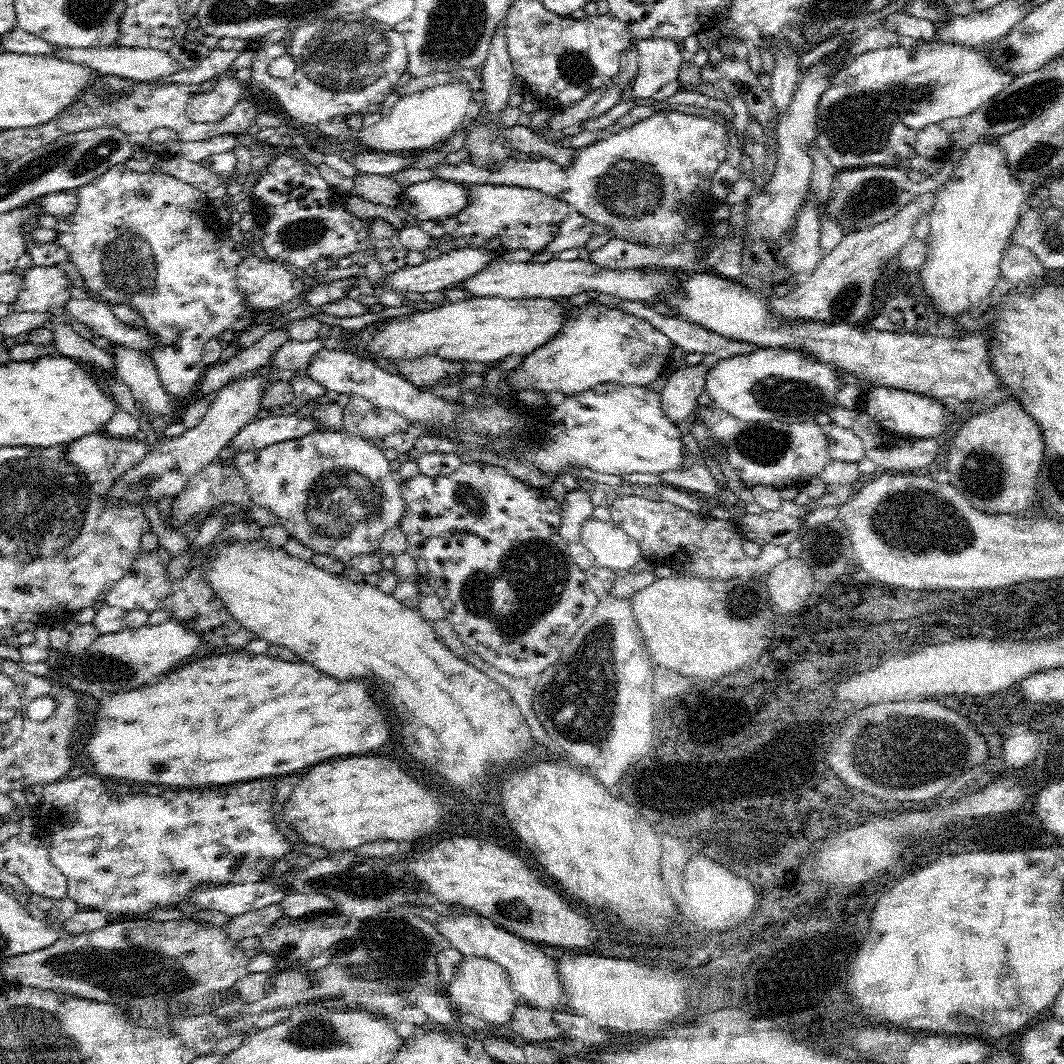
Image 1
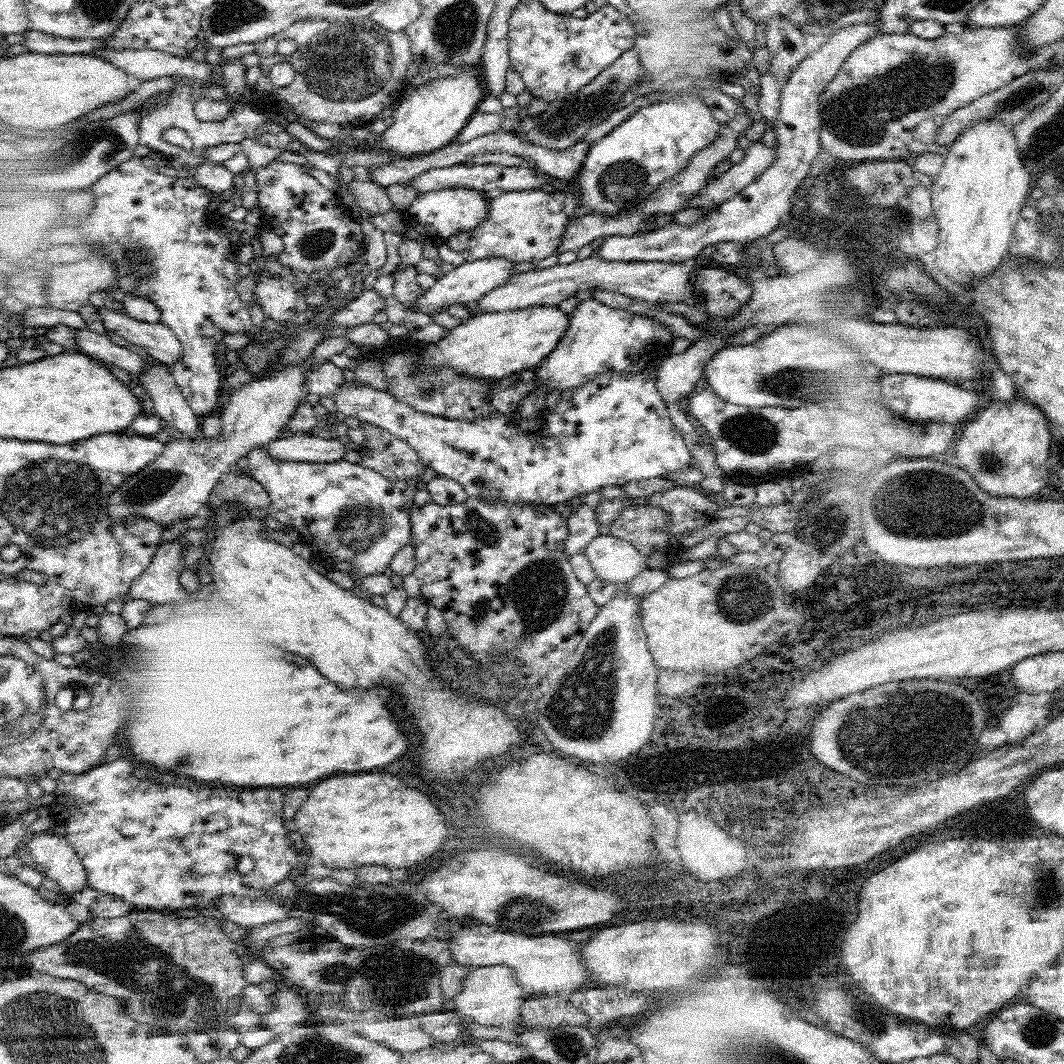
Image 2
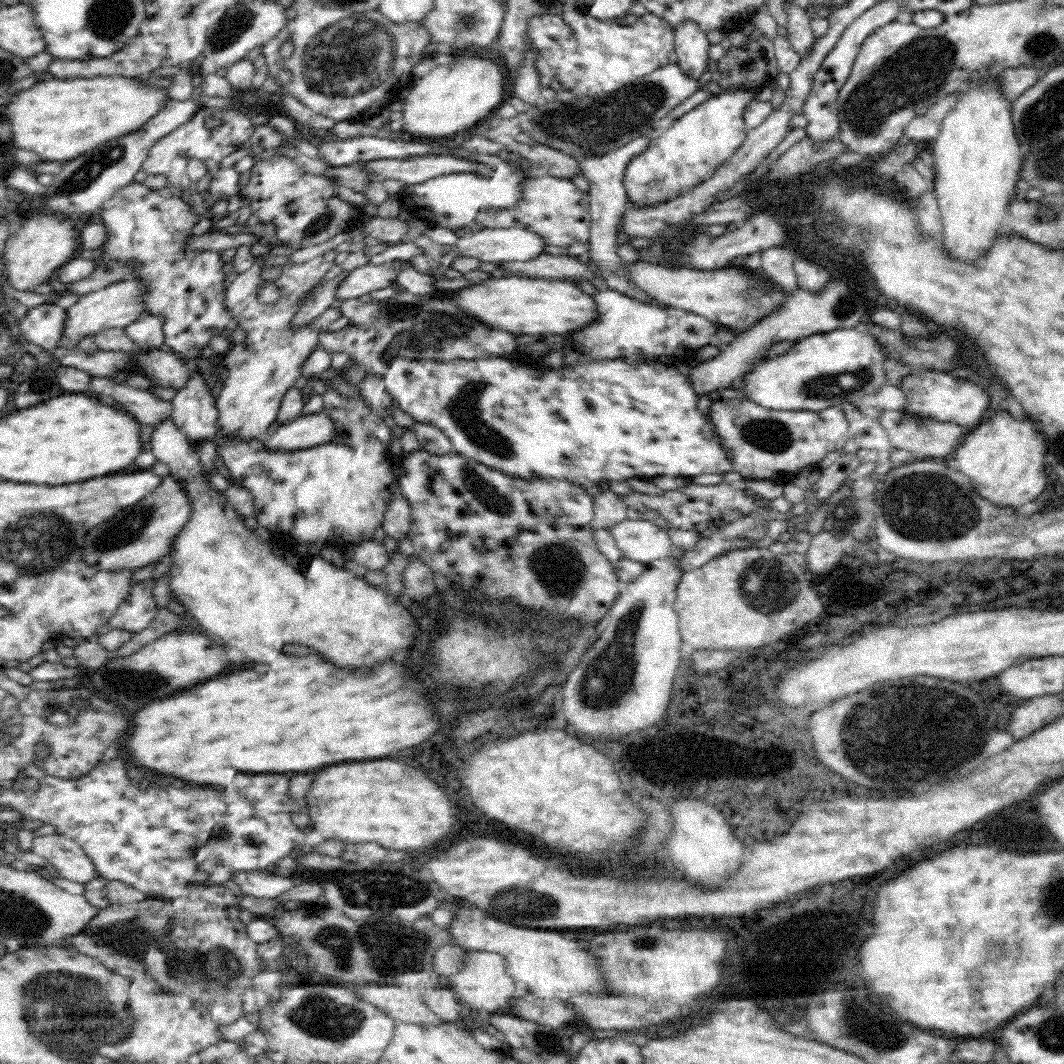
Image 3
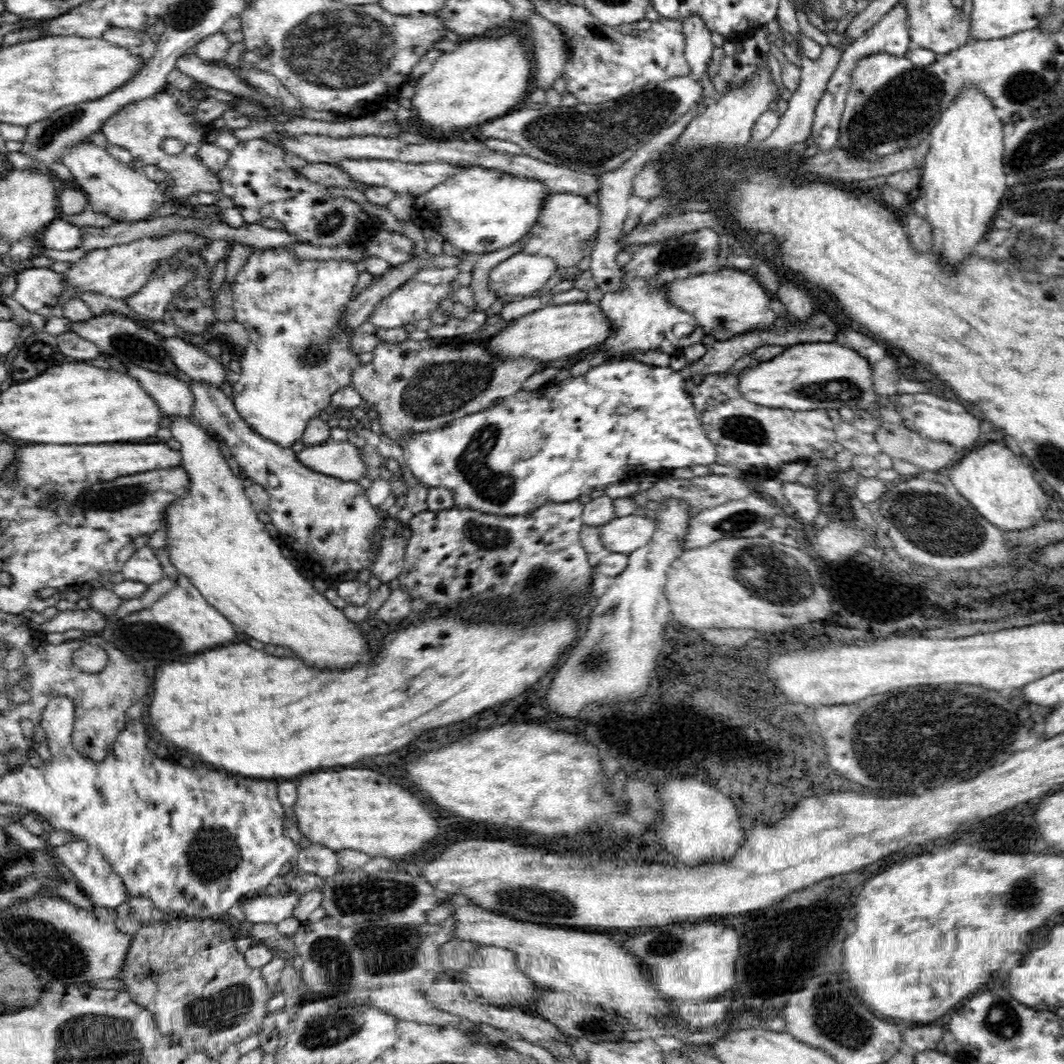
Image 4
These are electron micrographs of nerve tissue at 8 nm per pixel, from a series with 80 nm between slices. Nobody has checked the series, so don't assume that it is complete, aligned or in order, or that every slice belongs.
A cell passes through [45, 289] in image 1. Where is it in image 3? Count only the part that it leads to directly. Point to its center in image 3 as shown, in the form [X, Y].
[121, 304]

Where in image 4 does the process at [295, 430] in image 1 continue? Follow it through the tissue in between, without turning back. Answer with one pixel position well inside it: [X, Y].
[341, 461]

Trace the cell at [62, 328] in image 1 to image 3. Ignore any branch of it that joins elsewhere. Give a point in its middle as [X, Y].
[148, 410]

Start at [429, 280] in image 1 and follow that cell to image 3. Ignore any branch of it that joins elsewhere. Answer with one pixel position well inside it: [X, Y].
[493, 245]

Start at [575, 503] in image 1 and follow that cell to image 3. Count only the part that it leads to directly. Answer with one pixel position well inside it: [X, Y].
[610, 508]

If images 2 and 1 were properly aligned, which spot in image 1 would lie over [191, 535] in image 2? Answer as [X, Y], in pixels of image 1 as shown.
[172, 532]

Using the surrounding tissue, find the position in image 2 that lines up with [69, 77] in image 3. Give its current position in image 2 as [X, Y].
[59, 51]

